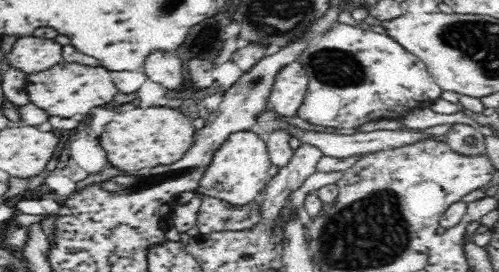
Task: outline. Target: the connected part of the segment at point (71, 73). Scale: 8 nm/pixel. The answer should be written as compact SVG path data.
M61 62L51 69L39 73L29 73L25 77L25 90L29 102L59 117L82 118L93 109L113 101L118 89L111 79L111 72L99 65L91 67L79 63Z

